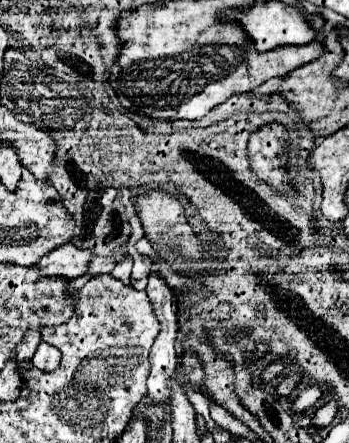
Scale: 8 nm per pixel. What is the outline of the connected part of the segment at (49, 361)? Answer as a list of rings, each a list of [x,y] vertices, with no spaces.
[[[40,341],[38,349],[36,349],[34,357],[32,357],[32,363],[42,371],[54,371],[60,365],[60,353],[58,353],[56,347],[48,345],[46,341]]]

